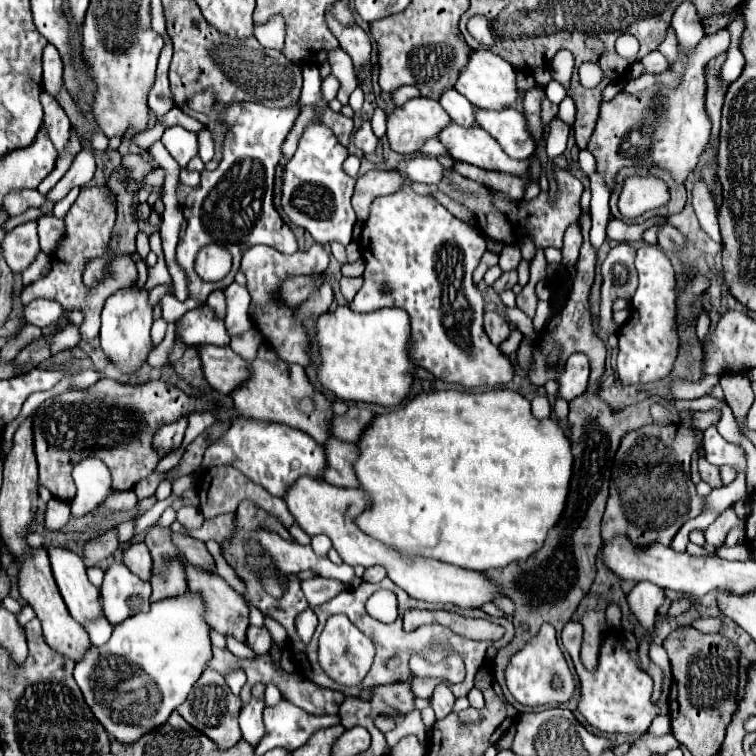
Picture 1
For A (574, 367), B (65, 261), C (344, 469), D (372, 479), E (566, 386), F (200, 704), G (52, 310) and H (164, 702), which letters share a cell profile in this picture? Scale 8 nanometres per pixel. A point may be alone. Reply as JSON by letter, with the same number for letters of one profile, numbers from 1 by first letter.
{"A":1,"B":2,"C":3,"D":4,"E":1,"F":5,"G":6,"H":7}

